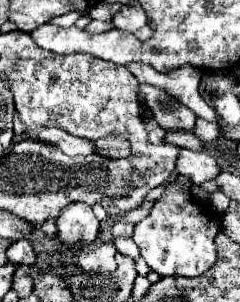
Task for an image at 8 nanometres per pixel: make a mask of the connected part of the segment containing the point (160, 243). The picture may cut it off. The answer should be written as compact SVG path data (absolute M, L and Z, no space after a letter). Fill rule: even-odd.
M170 183L162 197L154 203L150 215L134 227L134 243L140 255L160 277L200 277L214 267L216 247L214 237L220 233L220 219L214 211L198 205L190 189Z

